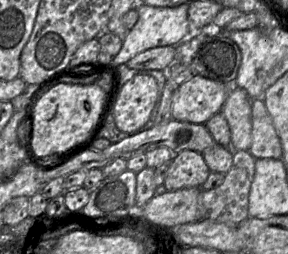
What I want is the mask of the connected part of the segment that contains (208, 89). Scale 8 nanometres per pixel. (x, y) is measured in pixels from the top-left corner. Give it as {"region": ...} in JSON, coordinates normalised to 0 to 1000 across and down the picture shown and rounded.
{"region":[[[674,295],[601,370],[601,469],[712,492],[740,453],[771,433],[809,339]]]}

